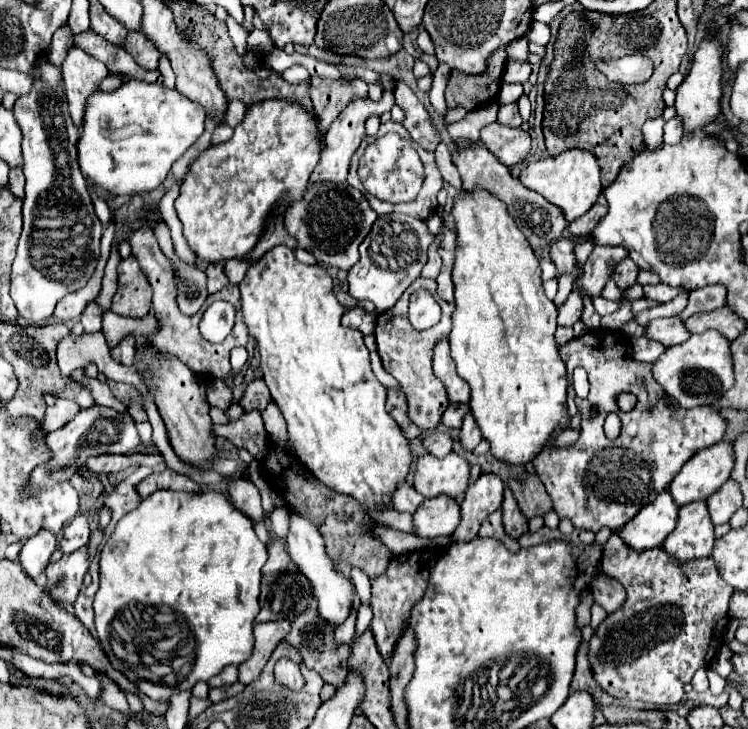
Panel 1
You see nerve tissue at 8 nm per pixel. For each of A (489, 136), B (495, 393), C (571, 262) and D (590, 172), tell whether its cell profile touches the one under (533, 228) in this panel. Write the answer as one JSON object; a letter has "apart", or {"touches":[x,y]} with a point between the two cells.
{"A":{"touches":[494,155]},"B":{"touches":[506,211]},"C":{"touches":[554,240]},"D":{"touches":[544,197]}}

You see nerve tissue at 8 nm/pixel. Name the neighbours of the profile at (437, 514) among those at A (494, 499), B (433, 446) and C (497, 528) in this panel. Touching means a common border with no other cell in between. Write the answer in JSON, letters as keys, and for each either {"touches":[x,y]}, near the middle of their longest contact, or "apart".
{"A":{"touches":[460,518]},"B":"apart","C":"apart"}

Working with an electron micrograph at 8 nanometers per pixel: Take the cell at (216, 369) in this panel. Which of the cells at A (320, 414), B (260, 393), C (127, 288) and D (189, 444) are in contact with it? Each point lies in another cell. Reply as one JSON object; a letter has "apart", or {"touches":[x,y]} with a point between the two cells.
{"A":{"touches":[242,313]},"B":"apart","C":{"touches":[145,278]},"D":{"touches":[176,357]}}

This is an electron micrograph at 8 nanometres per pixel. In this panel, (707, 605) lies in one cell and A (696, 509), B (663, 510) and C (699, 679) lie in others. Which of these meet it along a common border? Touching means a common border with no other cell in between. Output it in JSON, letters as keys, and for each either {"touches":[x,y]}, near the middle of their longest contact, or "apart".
{"A":{"touches":[683,560]},"B":{"touches":[634,548]},"C":{"touches":[696,671]}}

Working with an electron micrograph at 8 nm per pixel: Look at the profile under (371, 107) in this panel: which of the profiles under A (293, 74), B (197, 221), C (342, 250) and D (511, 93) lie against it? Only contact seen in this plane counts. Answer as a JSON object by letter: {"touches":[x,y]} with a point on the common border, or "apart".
{"A":"apart","B":{"touches":[318,160]},"C":{"touches":[328,181]},"D":"apart"}

